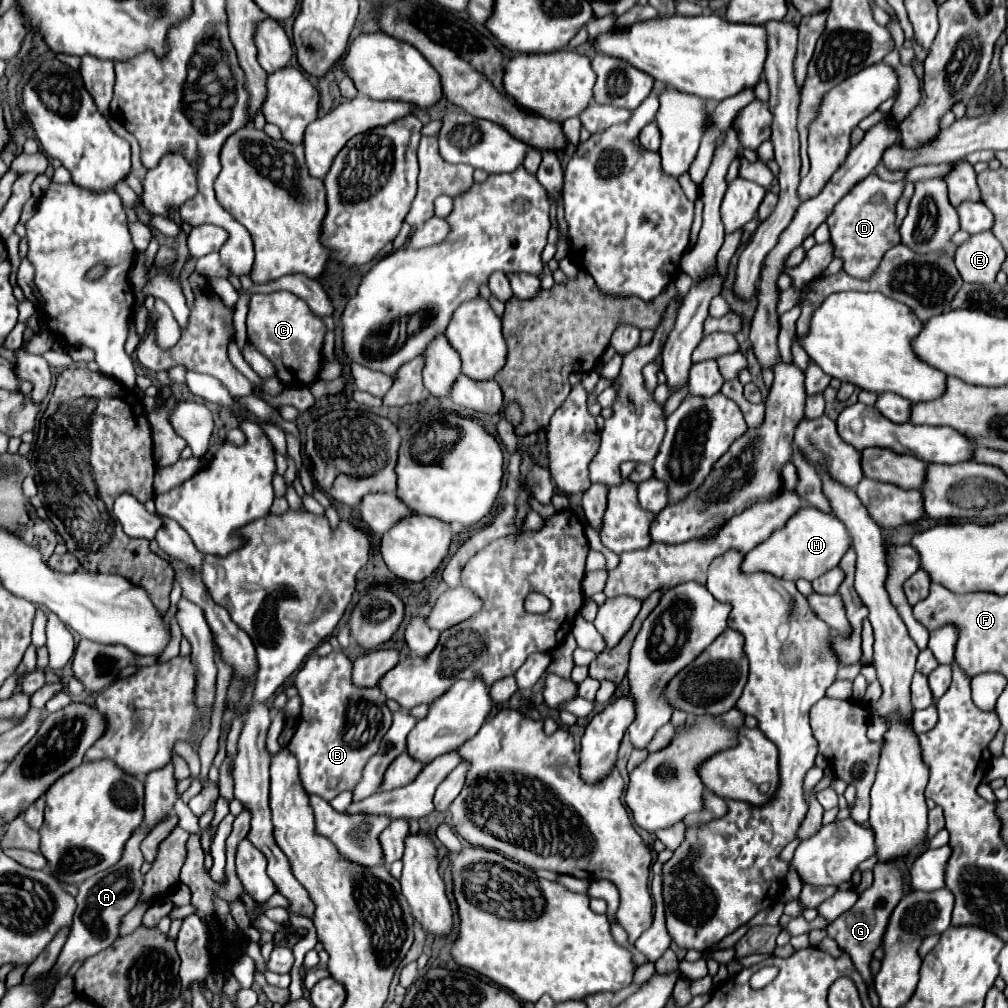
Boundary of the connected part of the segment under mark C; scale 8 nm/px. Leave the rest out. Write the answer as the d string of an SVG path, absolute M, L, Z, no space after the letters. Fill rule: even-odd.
M286 290L272 294L254 294L250 298L250 312L246 326L248 326L248 340L274 364L276 376L280 378L284 388L306 388L318 380L316 374L322 368L322 346L324 346L326 324L310 310L310 306L302 298Z

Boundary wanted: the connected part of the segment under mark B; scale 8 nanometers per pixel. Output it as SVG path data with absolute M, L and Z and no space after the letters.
M312 652L298 670L294 686L302 698L302 712L298 718L298 730L288 748L300 762L300 778L306 792L332 800L344 790L354 790L360 782L366 762L378 752L378 746L392 724L392 714L386 706L386 696L378 688L356 688L352 684L352 662L342 652L332 652L324 658Z

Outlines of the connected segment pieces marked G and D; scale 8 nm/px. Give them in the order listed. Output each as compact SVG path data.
M876 864L874 866L874 882L868 890L864 890L858 898L858 902L844 914L840 914L834 922L828 924L826 932L830 938L834 938L838 942L838 946L850 954L856 970L860 972L860 976L864 978L866 986L872 988L872 972L870 972L870 960L876 948L882 946L882 938L890 920L892 910L896 908L896 904L902 898L902 868L894 866L894 864Z
M952 162L948 164L938 164L938 166L920 166L912 168L912 172L906 174L902 182L886 182L878 174L870 174L864 180L860 180L832 210L828 216L828 226L830 226L830 242L834 244L834 256L844 260L844 272L860 278L868 278L874 270L876 264L880 262L880 256L896 244L900 244L900 234L894 228L894 208L898 198L904 192L906 182L922 182L928 178L944 178L952 170Z

